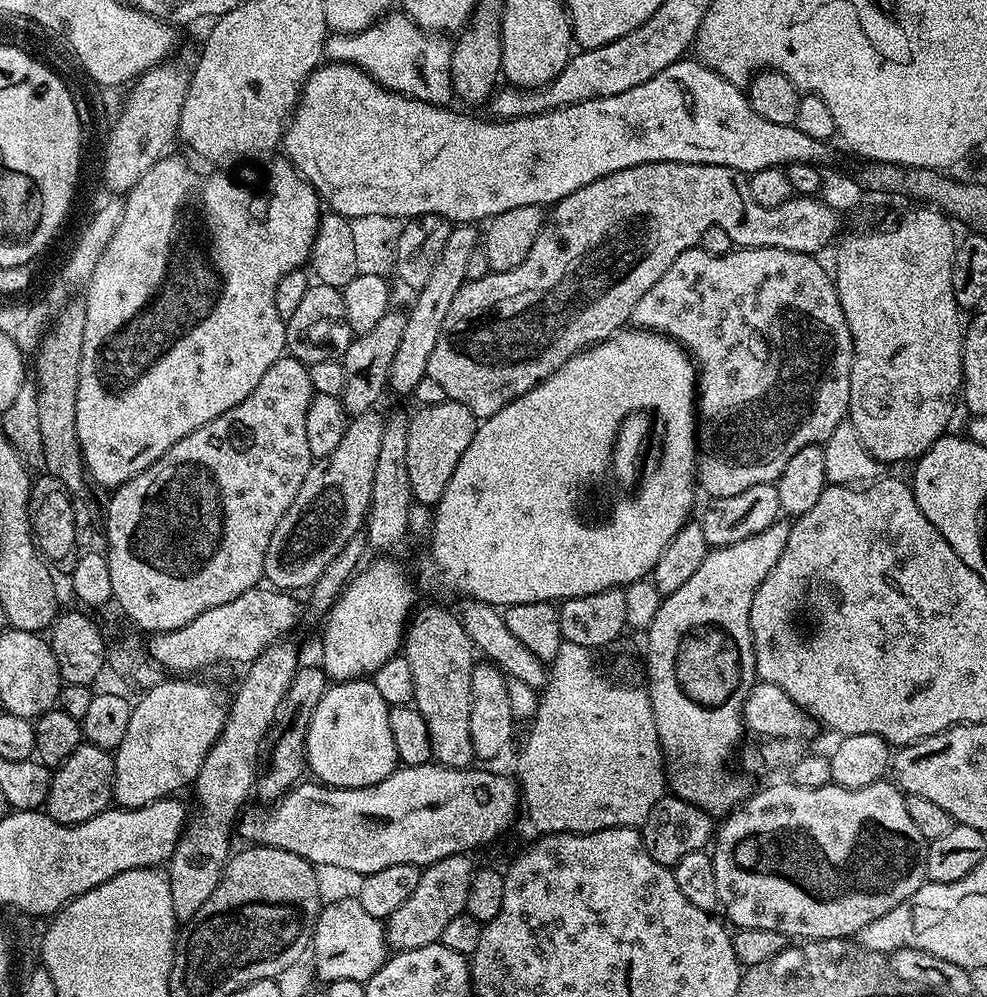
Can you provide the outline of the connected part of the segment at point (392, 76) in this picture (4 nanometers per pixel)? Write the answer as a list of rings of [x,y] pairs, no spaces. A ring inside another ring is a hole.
[[[397,14],[385,15],[375,24],[358,33],[332,32],[324,41],[324,55],[329,61],[352,64],[361,68],[367,76],[373,76],[381,86],[390,89],[391,92],[400,92],[415,100],[424,100],[427,104],[437,106],[448,106],[453,103],[454,93],[452,91],[452,49],[447,39],[436,34],[429,34],[425,29],[419,28],[410,17]]]

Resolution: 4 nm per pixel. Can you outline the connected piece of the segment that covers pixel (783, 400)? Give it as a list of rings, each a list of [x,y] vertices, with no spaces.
[[[694,247],[678,254],[674,262],[670,262],[670,270],[642,294],[638,306],[634,306],[631,323],[638,328],[646,328],[653,332],[662,332],[671,336],[679,344],[688,349],[696,366],[696,478],[698,488],[708,498],[730,498],[730,494],[742,494],[742,490],[750,490],[750,486],[770,484],[776,481],[786,470],[786,462],[802,450],[802,446],[819,444],[823,446],[830,434],[848,414],[850,402],[850,370],[852,369],[852,335],[846,322],[846,314],[842,314],[842,306],[838,302],[838,290],[835,279],[816,261],[815,255],[781,248],[738,248],[731,252],[715,256],[706,250]]]

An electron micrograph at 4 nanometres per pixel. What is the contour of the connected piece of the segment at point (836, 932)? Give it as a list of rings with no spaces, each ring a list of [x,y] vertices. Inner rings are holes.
[[[882,779],[861,788],[843,788],[831,783],[818,790],[802,790],[802,786],[785,782],[785,784],[772,784],[769,788],[762,789],[761,792],[755,792],[753,791],[743,804],[723,817],[724,825],[721,828],[719,825],[714,836],[714,843],[710,848],[716,883],[716,899],[719,907],[721,909],[724,907],[725,914],[736,923],[737,929],[778,930],[783,936],[789,938],[800,936],[796,938],[804,942],[829,940],[830,938],[852,938],[858,930],[862,930],[862,926],[867,926],[869,922],[874,922],[874,918],[882,918],[882,914],[894,910],[898,902],[910,898],[914,890],[918,890],[926,883],[926,854],[928,853],[926,842],[921,832],[914,827],[914,822],[906,811],[905,793],[901,792],[895,783]]]

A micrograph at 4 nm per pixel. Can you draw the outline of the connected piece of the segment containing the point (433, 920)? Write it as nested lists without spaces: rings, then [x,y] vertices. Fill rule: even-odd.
[[[471,855],[451,856],[442,858],[436,864],[429,864],[421,871],[418,878],[418,890],[394,910],[386,921],[386,935],[389,949],[396,952],[418,950],[418,946],[430,946],[437,943],[446,927],[453,918],[468,906],[468,895],[474,875]]]

